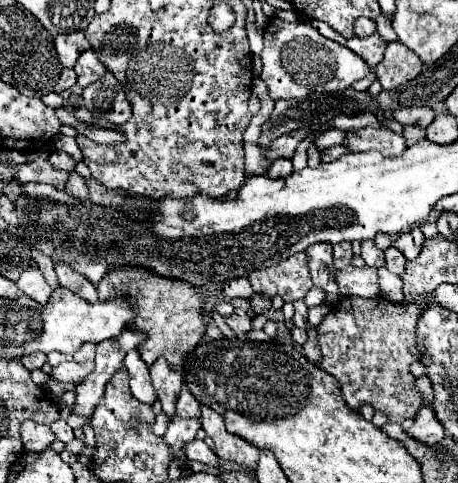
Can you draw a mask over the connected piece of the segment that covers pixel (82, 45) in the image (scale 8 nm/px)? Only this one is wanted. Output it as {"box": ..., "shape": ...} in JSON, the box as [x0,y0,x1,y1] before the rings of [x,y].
{"box":[55,31,91,67],"shape":[[[75,31],[75,33],[69,33],[69,35],[57,35],[55,37],[55,49],[57,49],[61,65],[63,67],[73,67],[77,57],[83,51],[89,51],[91,45],[85,39],[83,31]]]}

